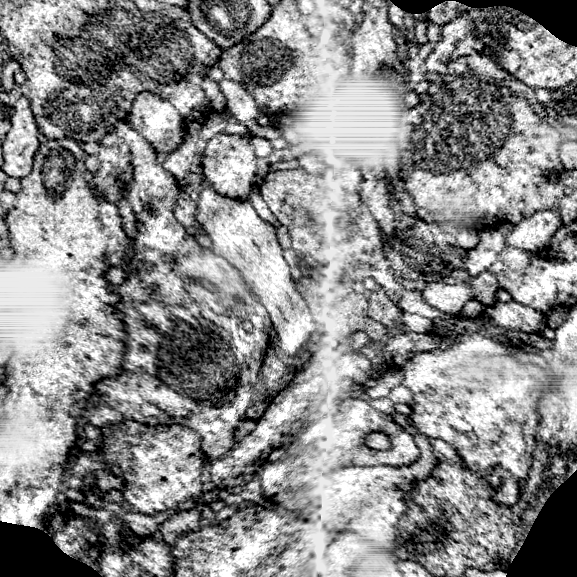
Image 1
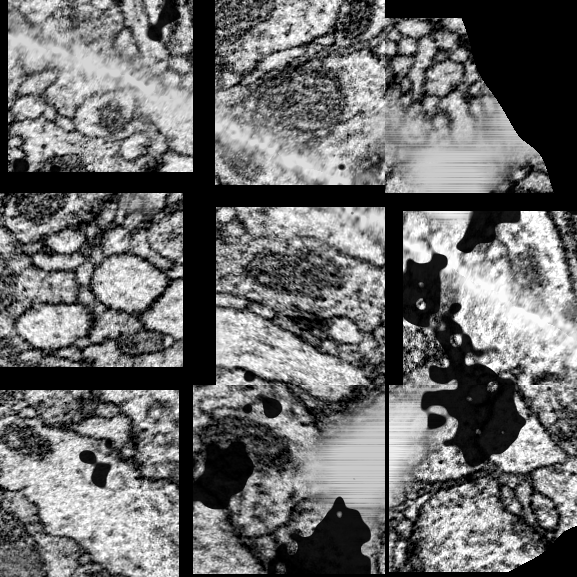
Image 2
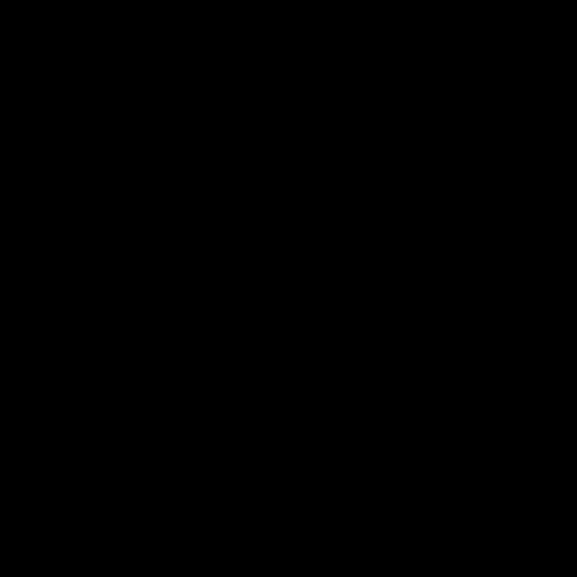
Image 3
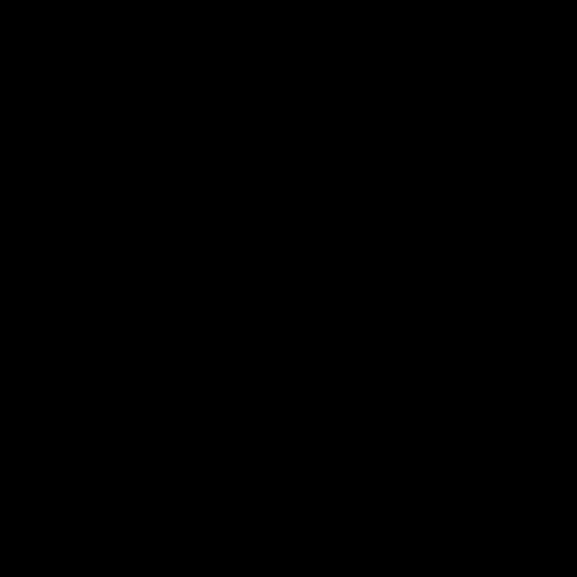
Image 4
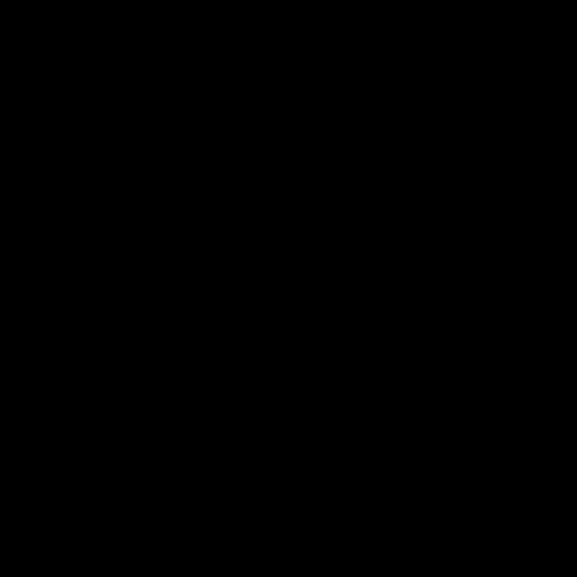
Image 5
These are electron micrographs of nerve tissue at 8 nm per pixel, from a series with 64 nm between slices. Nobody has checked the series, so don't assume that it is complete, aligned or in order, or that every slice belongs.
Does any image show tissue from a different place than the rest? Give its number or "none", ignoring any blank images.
none

